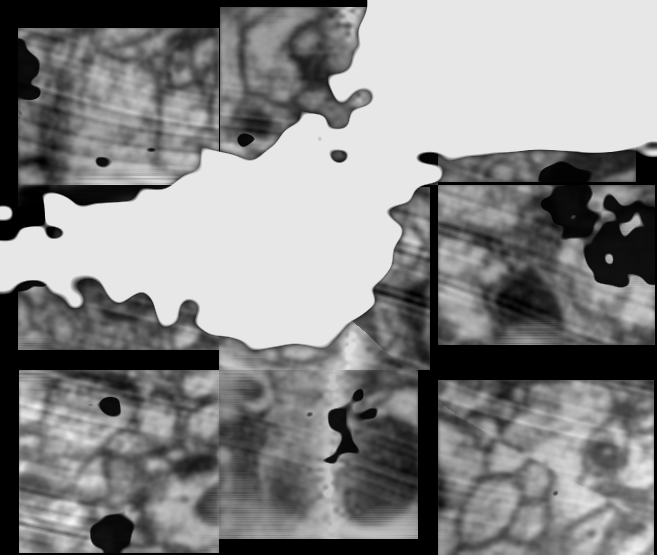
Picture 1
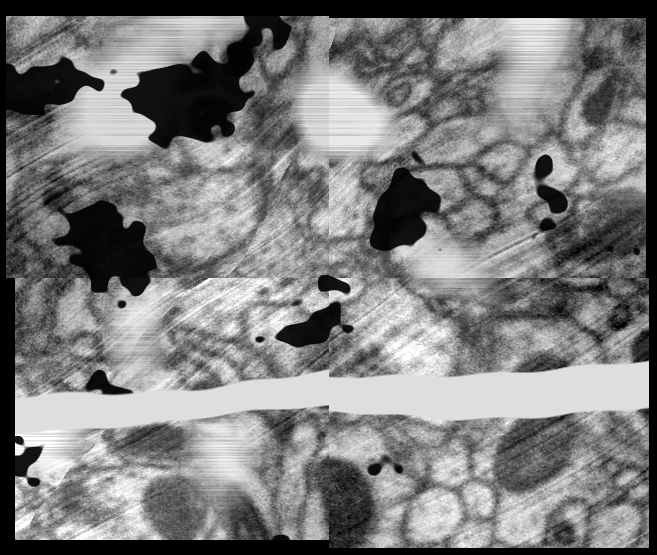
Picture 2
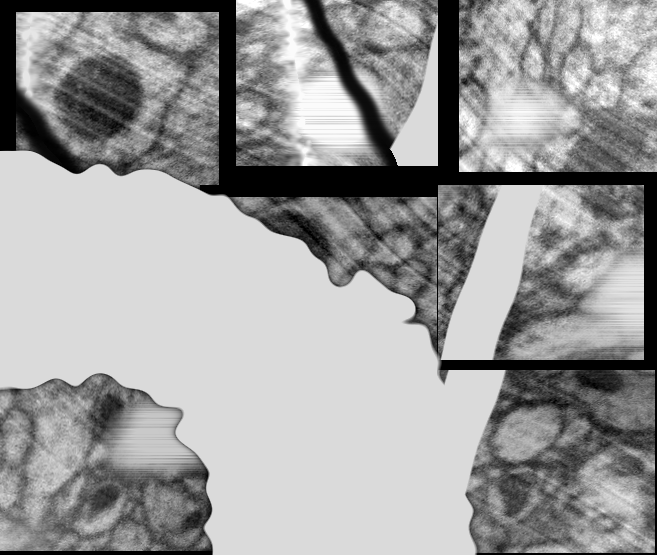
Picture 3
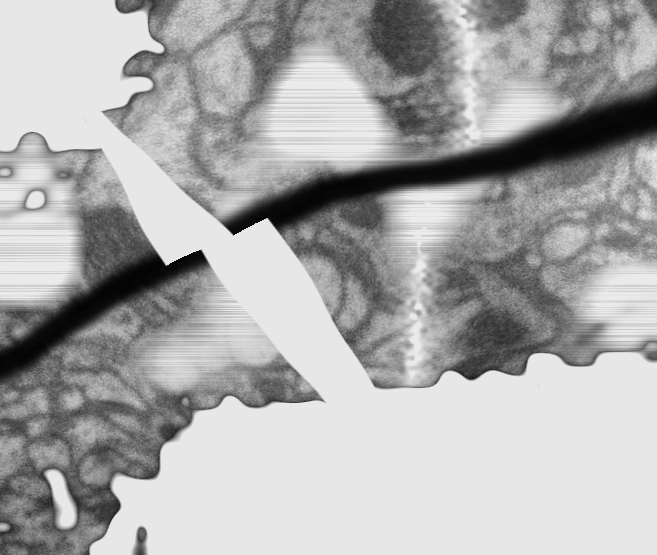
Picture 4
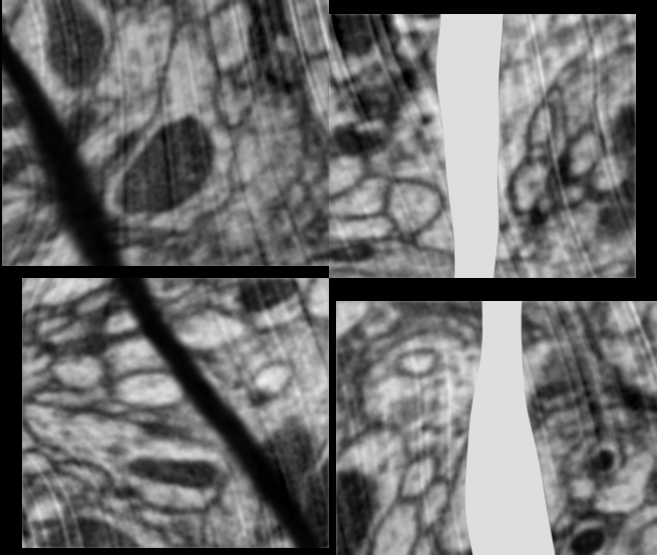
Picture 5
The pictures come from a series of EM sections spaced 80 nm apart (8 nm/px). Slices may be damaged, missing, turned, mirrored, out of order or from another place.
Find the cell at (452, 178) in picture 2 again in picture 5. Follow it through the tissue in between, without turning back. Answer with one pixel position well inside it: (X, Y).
(413, 206)

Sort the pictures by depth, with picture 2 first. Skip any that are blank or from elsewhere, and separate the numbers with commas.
2, 1, 3, 4, 5

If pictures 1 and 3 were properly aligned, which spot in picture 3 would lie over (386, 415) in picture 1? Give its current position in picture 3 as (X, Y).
(289, 211)

